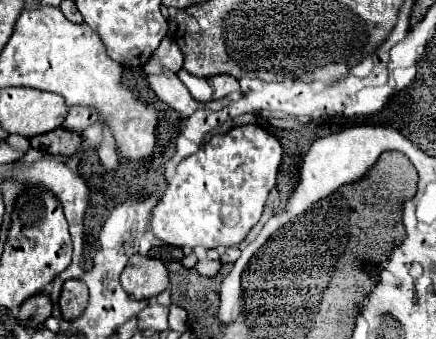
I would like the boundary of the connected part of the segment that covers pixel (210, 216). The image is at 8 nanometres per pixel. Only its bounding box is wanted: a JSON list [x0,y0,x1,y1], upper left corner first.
[151,124,283,247]

